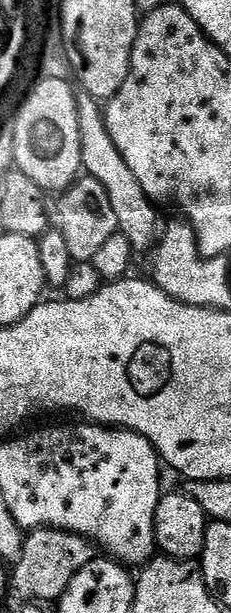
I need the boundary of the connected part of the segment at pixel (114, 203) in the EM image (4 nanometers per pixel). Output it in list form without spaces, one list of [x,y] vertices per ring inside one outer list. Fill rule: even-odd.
[[[86,95],[80,96],[78,98],[79,110],[77,111],[77,123],[79,124],[79,131],[81,137],[81,159],[83,160],[82,172],[86,174],[88,177],[92,177],[93,179],[97,179],[97,183],[101,183],[101,187],[105,187],[105,195],[109,199],[109,213],[113,218],[113,221],[116,221],[117,225],[115,225],[116,230],[120,233],[123,233],[127,239],[131,241],[133,245],[139,245],[139,243],[147,243],[149,242],[155,235],[157,235],[157,229],[155,233],[155,225],[157,223],[155,219],[155,211],[153,208],[153,202],[150,197],[145,195],[145,191],[141,191],[141,183],[137,183],[137,175],[133,175],[133,171],[129,171],[129,163],[125,163],[125,159],[121,156],[121,151],[117,151],[117,145],[113,143],[113,139],[109,135],[109,131],[107,130],[107,124],[105,123],[105,119],[103,118],[104,110],[101,108],[100,102],[96,100],[96,98],[89,97]]]

